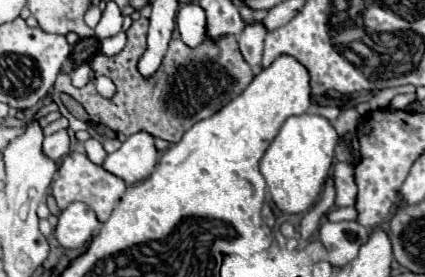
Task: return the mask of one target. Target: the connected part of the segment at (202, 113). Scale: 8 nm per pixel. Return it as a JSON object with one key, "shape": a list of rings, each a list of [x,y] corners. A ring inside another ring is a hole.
{"shape":[[[146,18],[134,20],[128,30],[128,42],[120,54],[112,58],[98,54],[92,60],[92,70],[96,72],[96,76],[108,76],[116,84],[118,92],[114,98],[104,100],[96,92],[92,82],[88,82],[84,88],[74,88],[66,74],[58,76],[54,84],[56,92],[70,94],[86,108],[92,122],[104,124],[114,132],[122,132],[130,136],[136,134],[138,130],[146,130],[154,138],[178,142],[188,128],[192,128],[196,122],[210,118],[220,108],[224,108],[254,78],[252,68],[244,62],[238,50],[236,38],[224,36],[218,40],[218,44],[208,40],[196,48],[188,48],[182,40],[172,40],[160,70],[152,78],[144,80],[138,74],[136,64],[142,52],[146,50],[146,32],[148,32],[148,20]]]}

